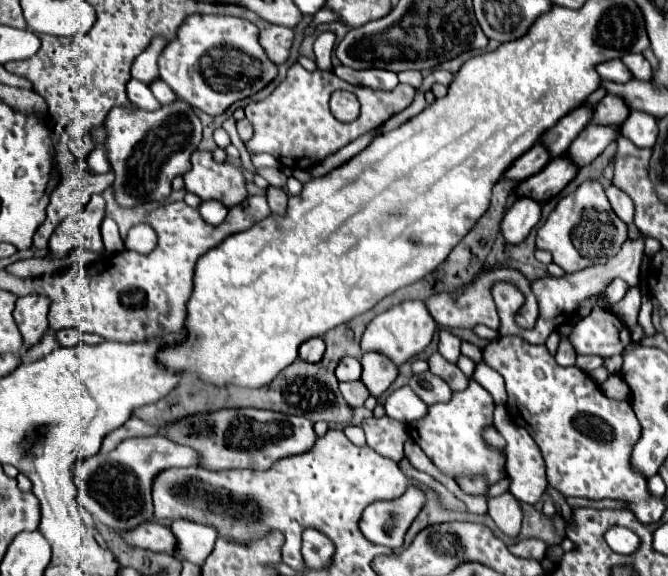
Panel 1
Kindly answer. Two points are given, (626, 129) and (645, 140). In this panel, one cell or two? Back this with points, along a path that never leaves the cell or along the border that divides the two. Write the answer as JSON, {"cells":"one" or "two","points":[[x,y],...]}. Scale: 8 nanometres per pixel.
{"cells":"one","points":[[636,137]]}

